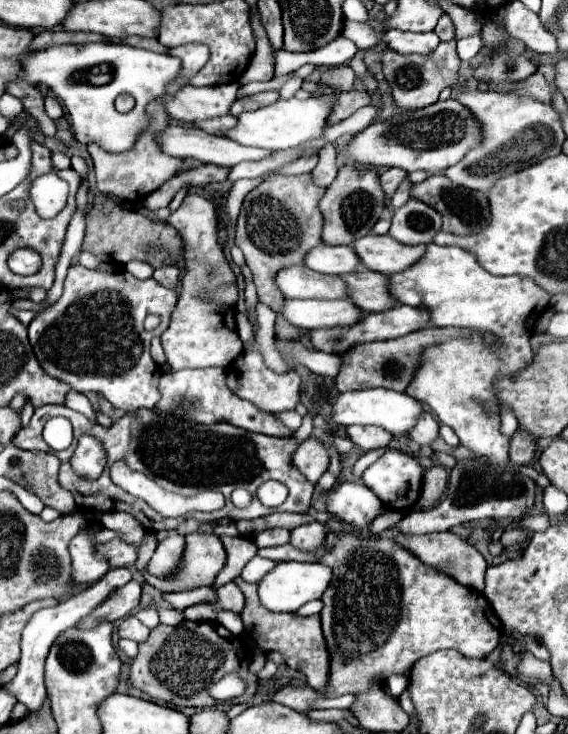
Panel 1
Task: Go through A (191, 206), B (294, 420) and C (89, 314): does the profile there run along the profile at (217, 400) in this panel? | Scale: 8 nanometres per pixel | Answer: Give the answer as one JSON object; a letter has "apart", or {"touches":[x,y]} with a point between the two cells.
{"A":{"touches":[197,368]},"B":{"touches":[283,423]},"C":{"touches":[159,390]}}

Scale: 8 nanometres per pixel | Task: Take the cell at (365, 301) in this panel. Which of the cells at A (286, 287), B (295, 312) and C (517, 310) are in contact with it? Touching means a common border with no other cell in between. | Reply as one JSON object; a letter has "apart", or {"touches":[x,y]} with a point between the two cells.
{"A":{"touches":[345,285]},"B":{"touches":[354,305]},"C":{"touches":[388,291]}}

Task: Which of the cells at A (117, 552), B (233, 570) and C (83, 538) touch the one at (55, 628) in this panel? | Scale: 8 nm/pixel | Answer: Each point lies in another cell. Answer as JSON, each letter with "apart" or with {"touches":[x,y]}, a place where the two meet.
{"A":{"touches":[120,567]},"B":"apart","C":{"touches":[99,578]}}

